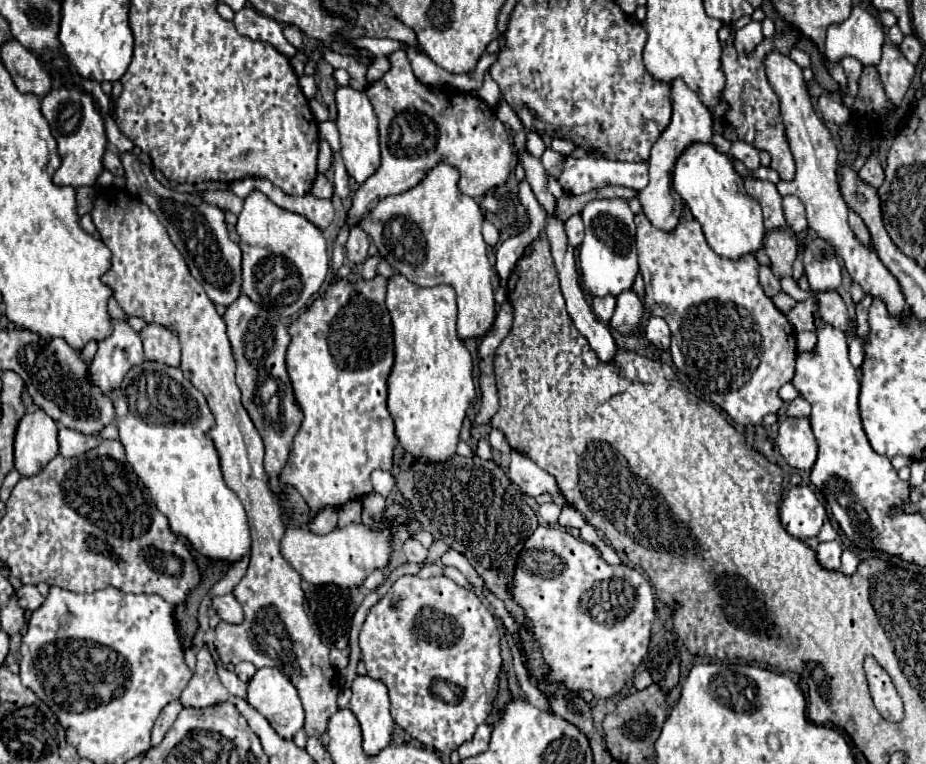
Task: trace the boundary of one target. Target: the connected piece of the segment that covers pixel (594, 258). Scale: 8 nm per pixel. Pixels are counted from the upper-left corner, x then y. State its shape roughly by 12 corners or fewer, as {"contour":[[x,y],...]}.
{"contour":[[623,198],[583,208],[583,286],[617,296],[639,274]]}

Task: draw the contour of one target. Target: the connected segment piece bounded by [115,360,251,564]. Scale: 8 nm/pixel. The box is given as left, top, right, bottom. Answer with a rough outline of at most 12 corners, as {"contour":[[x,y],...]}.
{"contour":[[143,362],[119,440],[171,532],[211,560],[251,554],[245,510],[179,368]]}

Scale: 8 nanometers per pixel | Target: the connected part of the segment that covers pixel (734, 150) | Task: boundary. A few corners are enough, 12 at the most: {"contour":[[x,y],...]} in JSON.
{"contour":[[735,142],[729,156],[757,170],[759,150],[749,142]]}

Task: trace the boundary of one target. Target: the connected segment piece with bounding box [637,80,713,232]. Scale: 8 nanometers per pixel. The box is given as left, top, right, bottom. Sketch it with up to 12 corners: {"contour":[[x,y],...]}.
{"contour":[[685,82],[673,116],[651,148],[637,198],[649,222],[673,232],[685,202],[671,188],[687,146],[711,142],[711,112]]}

